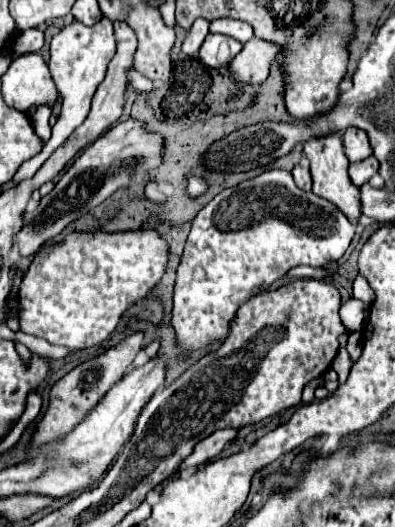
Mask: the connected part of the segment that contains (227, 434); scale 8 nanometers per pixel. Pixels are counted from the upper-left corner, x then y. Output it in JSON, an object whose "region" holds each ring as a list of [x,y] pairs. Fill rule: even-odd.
{"region":[[[219,429],[219,431],[215,431],[213,435],[205,437],[201,443],[197,443],[193,455],[189,455],[189,457],[183,461],[181,471],[185,471],[187,467],[191,467],[191,469],[193,469],[193,467],[201,467],[205,461],[217,457],[217,455],[237,437],[237,433],[239,433],[239,429]]]}

